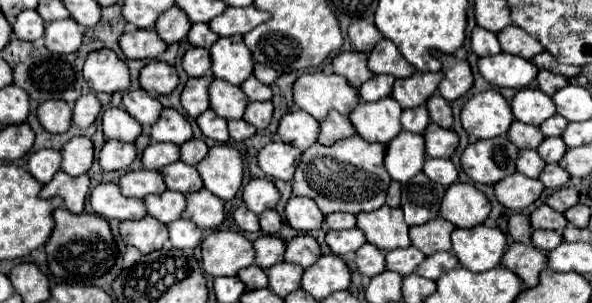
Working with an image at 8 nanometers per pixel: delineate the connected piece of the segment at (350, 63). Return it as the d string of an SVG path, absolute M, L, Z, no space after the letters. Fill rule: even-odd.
M344 51L340 55L334 57L332 65L334 65L334 73L342 75L348 79L348 83L352 87L360 87L362 83L366 83L368 79L372 79L372 71L368 69L368 55L360 53L360 51Z

